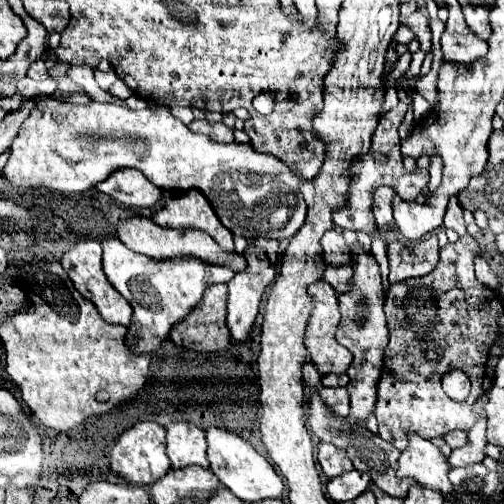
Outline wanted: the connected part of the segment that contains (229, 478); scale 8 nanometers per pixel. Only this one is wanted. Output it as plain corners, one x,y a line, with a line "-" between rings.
209,427
207,429
207,443
209,443
207,457
211,463
211,471
241,501
253,503
253,501
261,501
261,499
269,499
269,497
281,497
283,481
275,473
273,465
265,457
261,457
247,441
243,441
237,433
227,431
227,429
219,429
219,427

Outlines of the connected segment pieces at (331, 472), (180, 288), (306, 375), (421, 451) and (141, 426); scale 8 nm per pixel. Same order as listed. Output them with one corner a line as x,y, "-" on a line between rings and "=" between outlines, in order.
319,443
319,453
317,453
319,465
323,469
323,473
333,479
345,471
353,469
351,459
347,457
347,453
339,447
335,447
333,443
=
117,237
103,239
103,271
109,283
129,301
133,317
125,343
133,353
151,353
169,335
173,323
189,315
203,299
203,291
215,283
229,283
235,275
233,269
223,265
205,263
193,255
179,255
175,259
153,259
125,247
=
305,363
305,367
303,367
303,379
305,379
305,383
309,387
321,389
321,377
317,375
317,369
311,363
=
409,435
409,447
399,457
397,477
415,479
423,487
439,491
445,501
455,503
455,491
451,481
447,479
449,469
451,465
437,445
427,439
421,439
419,435
=
143,421
127,429
111,451
111,469
127,483
151,485
161,479
171,469
169,457
165,453
165,429
155,421

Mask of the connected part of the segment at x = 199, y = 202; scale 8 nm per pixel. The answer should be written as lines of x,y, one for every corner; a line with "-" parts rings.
191,189
173,199
169,199
163,209
159,209
153,221
161,227
197,227
209,233
223,249
233,249
233,235
225,231
225,225
217,219
213,207
209,205
207,197
201,191

